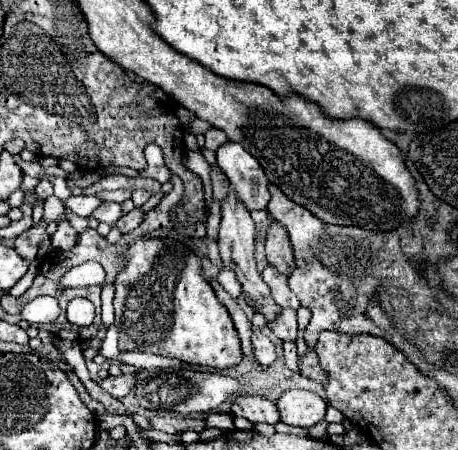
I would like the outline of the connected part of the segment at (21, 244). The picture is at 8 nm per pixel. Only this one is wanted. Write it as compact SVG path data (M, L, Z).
M24 231L19 235L14 244L15 250L29 263L36 259L37 250L36 246L33 246L29 240L27 240L27 231Z

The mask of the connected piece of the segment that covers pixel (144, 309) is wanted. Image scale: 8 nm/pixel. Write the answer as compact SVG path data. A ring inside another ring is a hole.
M137 238L121 256L125 266L115 278L113 298L121 352L151 352L219 370L243 360L231 316L205 280L201 260L193 250L179 240Z

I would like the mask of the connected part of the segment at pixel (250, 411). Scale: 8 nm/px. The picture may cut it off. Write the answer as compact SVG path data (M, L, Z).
M237 396L231 404L231 412L235 416L243 416L249 422L265 422L265 424L277 424L279 422L279 410L277 404L263 396Z

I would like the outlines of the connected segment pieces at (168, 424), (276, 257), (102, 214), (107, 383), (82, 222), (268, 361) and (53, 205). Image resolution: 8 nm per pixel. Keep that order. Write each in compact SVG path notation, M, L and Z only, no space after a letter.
M149 418L151 426L159 432L167 432L167 434L183 434L187 430L195 430L201 432L205 426L205 420L189 420L189 418Z
M271 222L265 238L265 254L271 266L275 266L281 274L289 276L291 270L295 268L293 262L293 250L291 250L291 240L287 236L287 230L279 222Z
M105 202L105 204L101 204L95 212L93 212L93 216L99 220L99 222L107 222L107 224L115 224L119 218L121 218L121 204L117 202Z
M121 374L121 376L109 376L101 382L101 388L105 392L109 392L111 396L115 398L123 398L125 394L129 394L135 386L135 380L137 380L137 374Z
M66 209L65 213L66 213L67 220L69 221L71 226L77 231L77 233L83 232L83 230L89 228L87 218L77 216L69 209Z
M253 332L251 342L253 342L253 354L255 354L255 358L263 366L271 366L275 362L275 358L277 358L275 344L271 342L271 338L267 334L263 334L263 332Z
M49 196L45 200L45 214L43 214L43 220L45 222L57 222L57 220L65 220L65 214L63 214L63 202L55 196Z

